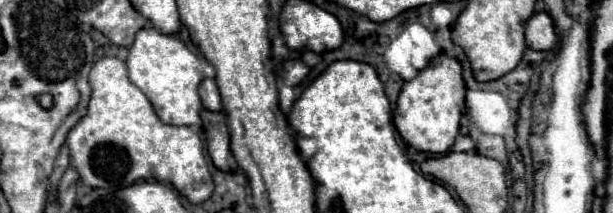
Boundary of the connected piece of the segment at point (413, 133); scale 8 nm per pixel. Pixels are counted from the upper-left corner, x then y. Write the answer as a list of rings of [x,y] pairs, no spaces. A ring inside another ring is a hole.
[[[438,54],[428,64],[428,68],[424,68],[414,80],[402,86],[398,96],[398,106],[392,114],[396,130],[406,144],[414,146],[420,152],[430,152],[430,154],[448,152],[460,130],[464,94],[466,86],[462,80],[462,68],[458,60],[448,58],[446,54]]]

